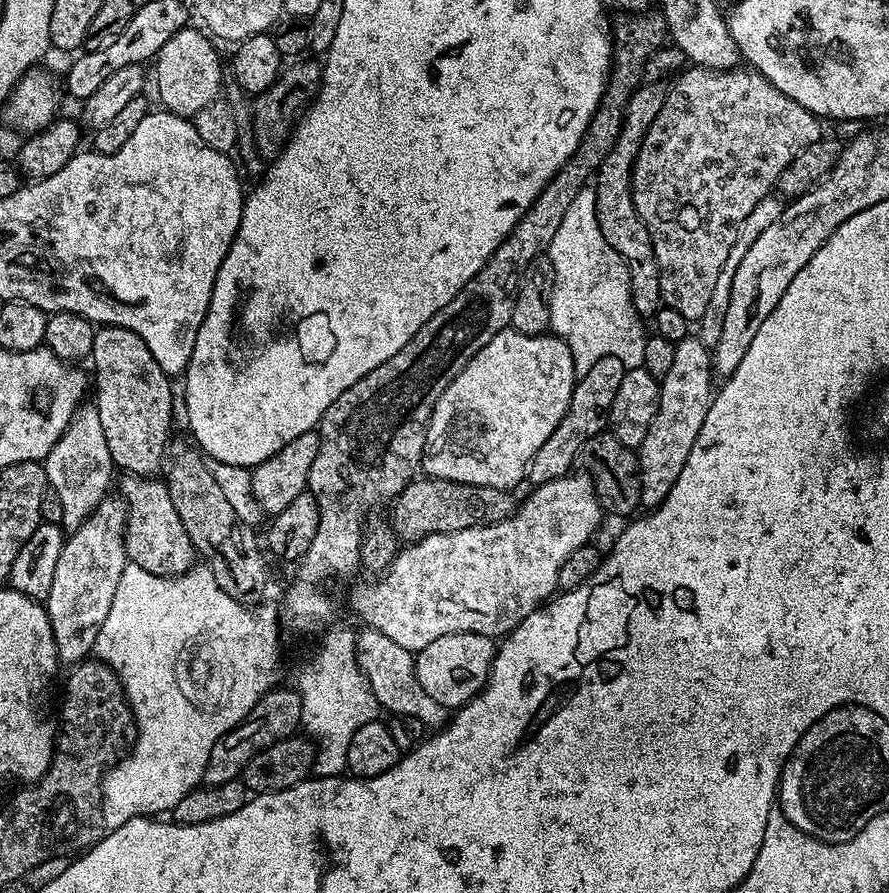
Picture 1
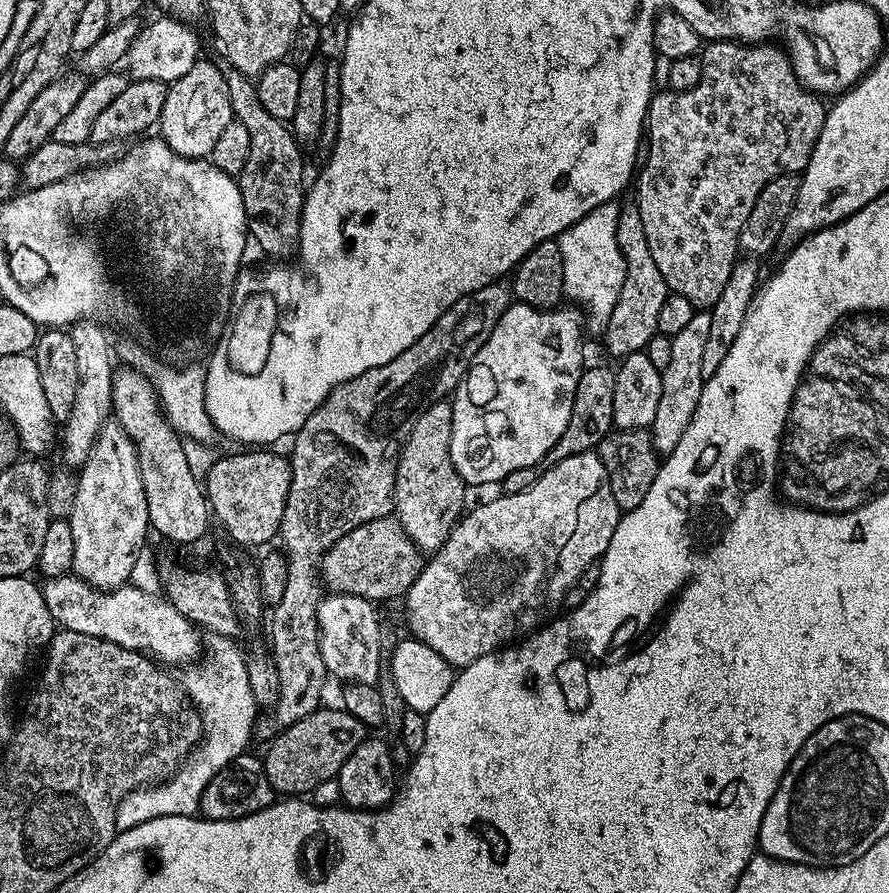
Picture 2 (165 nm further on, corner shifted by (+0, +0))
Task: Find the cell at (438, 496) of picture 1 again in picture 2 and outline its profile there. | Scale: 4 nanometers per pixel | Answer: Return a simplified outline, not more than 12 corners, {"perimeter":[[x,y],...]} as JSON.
{"perimeter":[[389,514],[329,544],[329,593],[407,597],[425,557]]}

